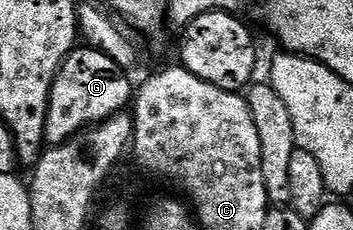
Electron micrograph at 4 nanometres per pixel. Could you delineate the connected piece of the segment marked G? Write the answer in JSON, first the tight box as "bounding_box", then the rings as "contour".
{"bounding_box":[45,46,135,145],"contour":[[[88,46],[74,48],[61,63],[59,74],[51,86],[45,127],[46,145],[67,142],[78,132],[126,111],[134,99],[135,84],[125,76],[128,76],[126,69],[120,68],[107,54]]]}

